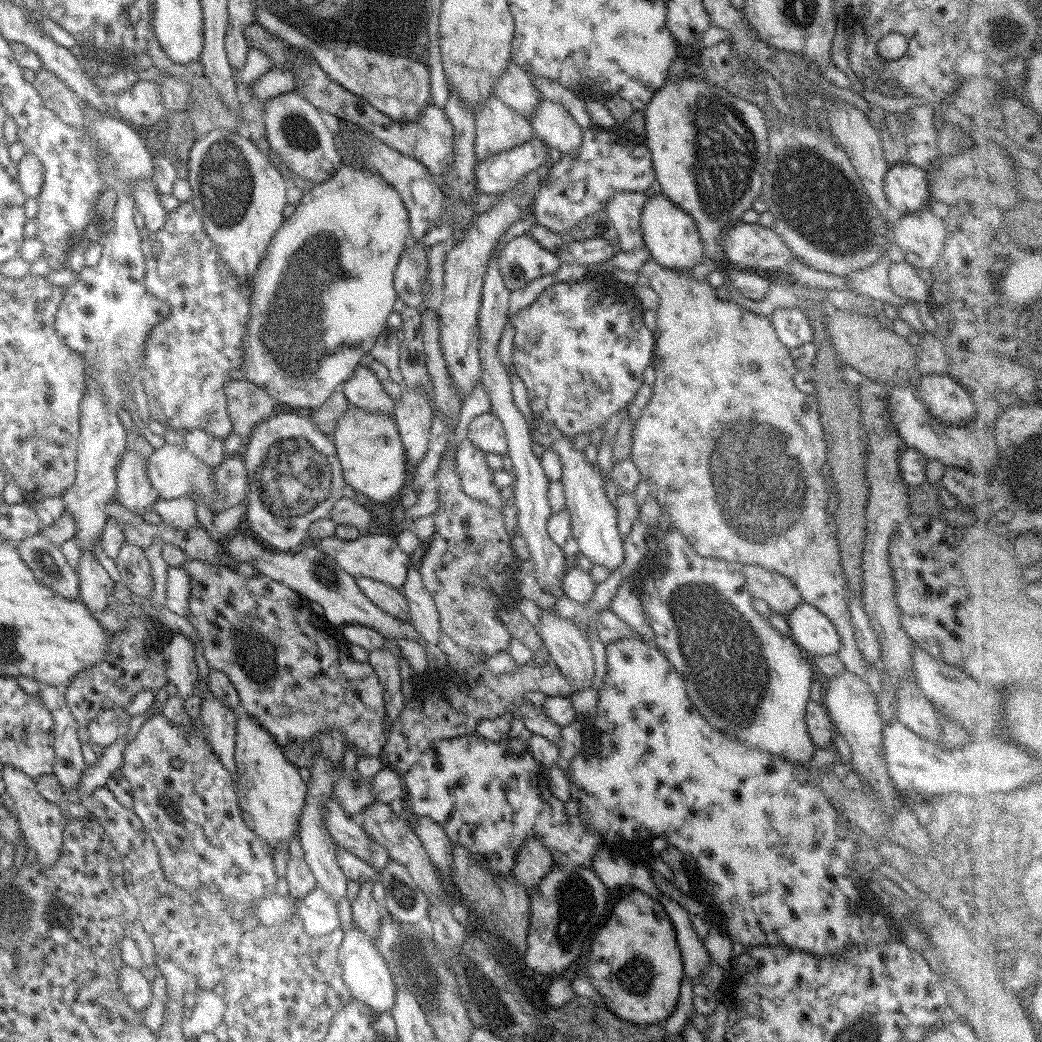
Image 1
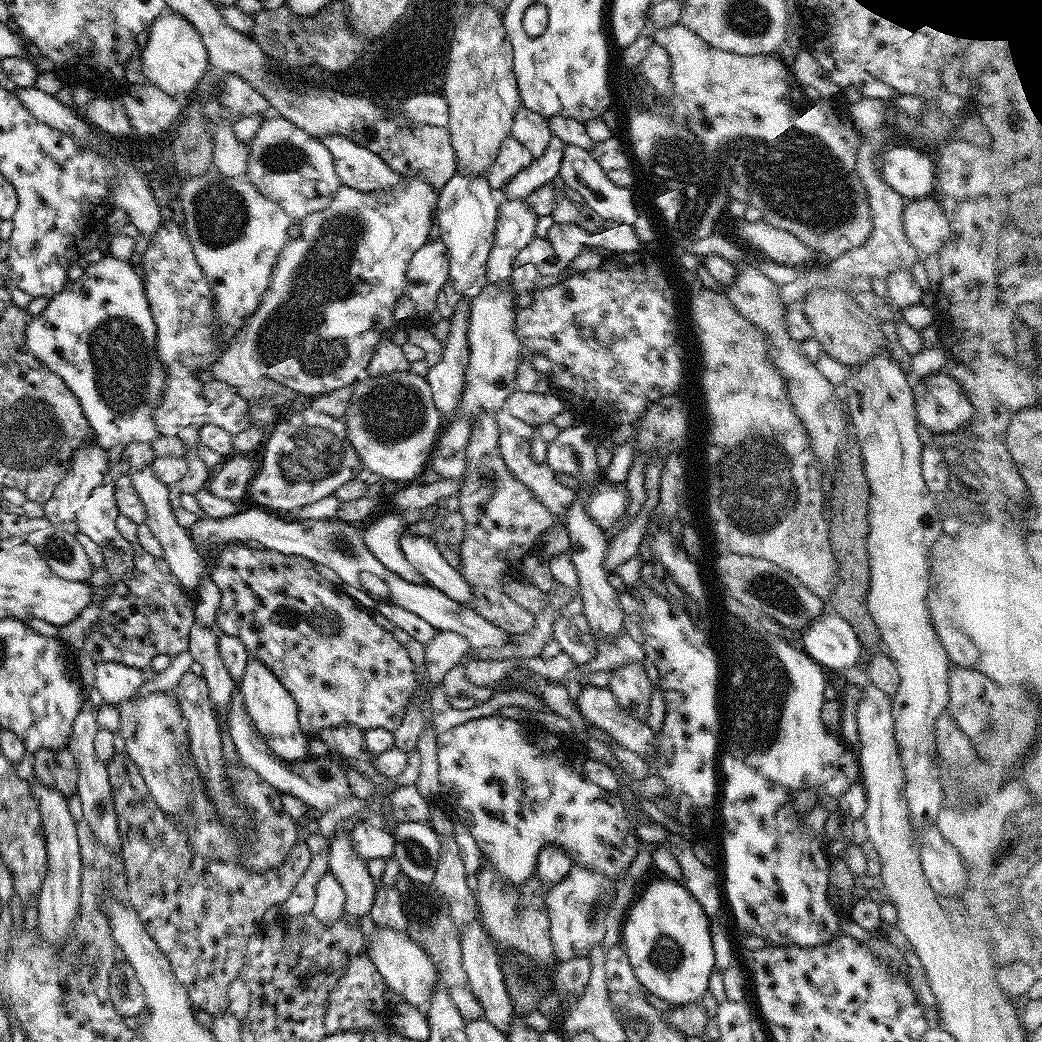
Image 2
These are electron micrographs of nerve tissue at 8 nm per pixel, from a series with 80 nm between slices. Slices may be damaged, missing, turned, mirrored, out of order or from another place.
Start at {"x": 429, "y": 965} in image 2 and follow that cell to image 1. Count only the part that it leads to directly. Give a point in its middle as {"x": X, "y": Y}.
{"x": 365, "y": 971}

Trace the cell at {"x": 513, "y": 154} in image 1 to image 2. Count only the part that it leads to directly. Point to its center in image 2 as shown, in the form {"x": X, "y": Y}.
{"x": 542, "y": 171}

